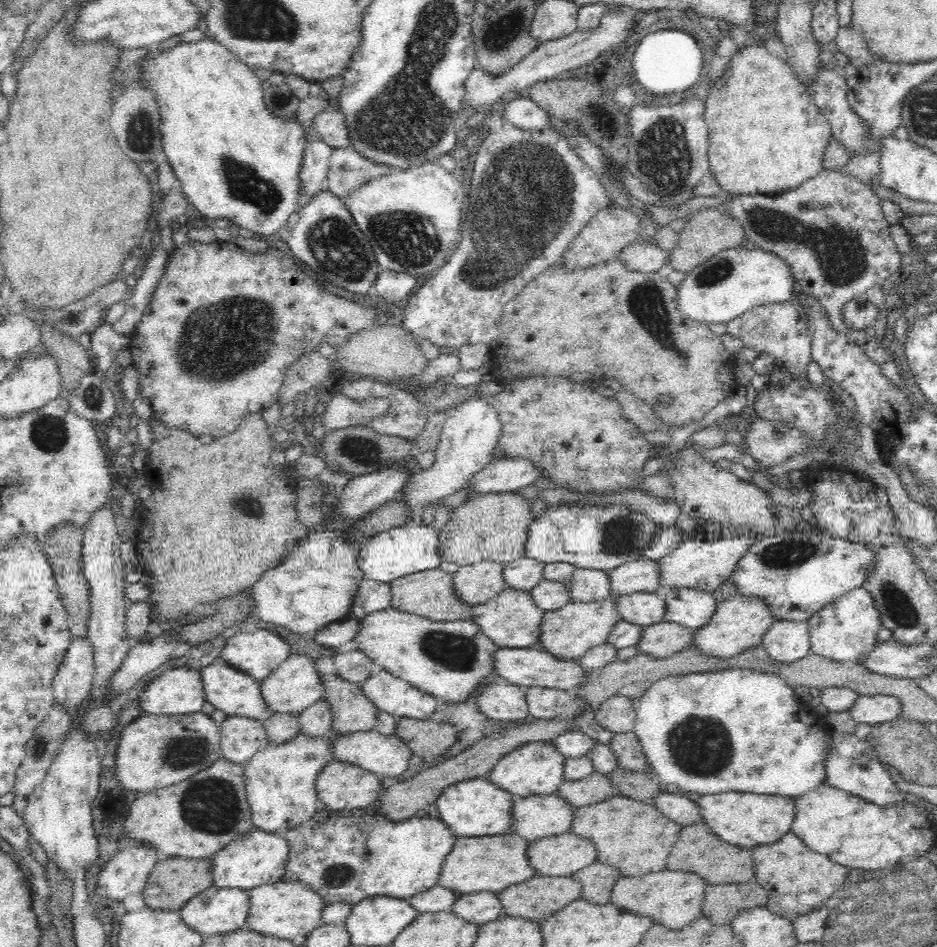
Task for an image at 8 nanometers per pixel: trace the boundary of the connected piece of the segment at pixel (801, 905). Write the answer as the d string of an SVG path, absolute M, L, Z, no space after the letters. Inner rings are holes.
M790 831L772 844L761 844L752 848L756 858L758 876L756 882L762 884L769 892L768 908L788 920L809 913L811 910L824 907L824 903L846 880L850 872L842 864L832 862L828 856L818 854L795 833Z

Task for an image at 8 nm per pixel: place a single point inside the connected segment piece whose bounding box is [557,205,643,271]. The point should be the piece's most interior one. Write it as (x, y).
(608, 231)

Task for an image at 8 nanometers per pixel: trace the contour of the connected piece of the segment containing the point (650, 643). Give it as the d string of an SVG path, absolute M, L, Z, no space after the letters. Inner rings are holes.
M670 620L645 627L637 647L642 653L652 656L670 656L691 643L692 629Z

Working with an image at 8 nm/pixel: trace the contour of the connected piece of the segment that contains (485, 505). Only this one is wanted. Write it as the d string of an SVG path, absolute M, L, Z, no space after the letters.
M520 491L486 492L468 497L461 506L450 511L447 527L439 532L445 560L458 565L481 560L496 560L505 564L524 557L530 526L537 519L532 512L533 506Z

